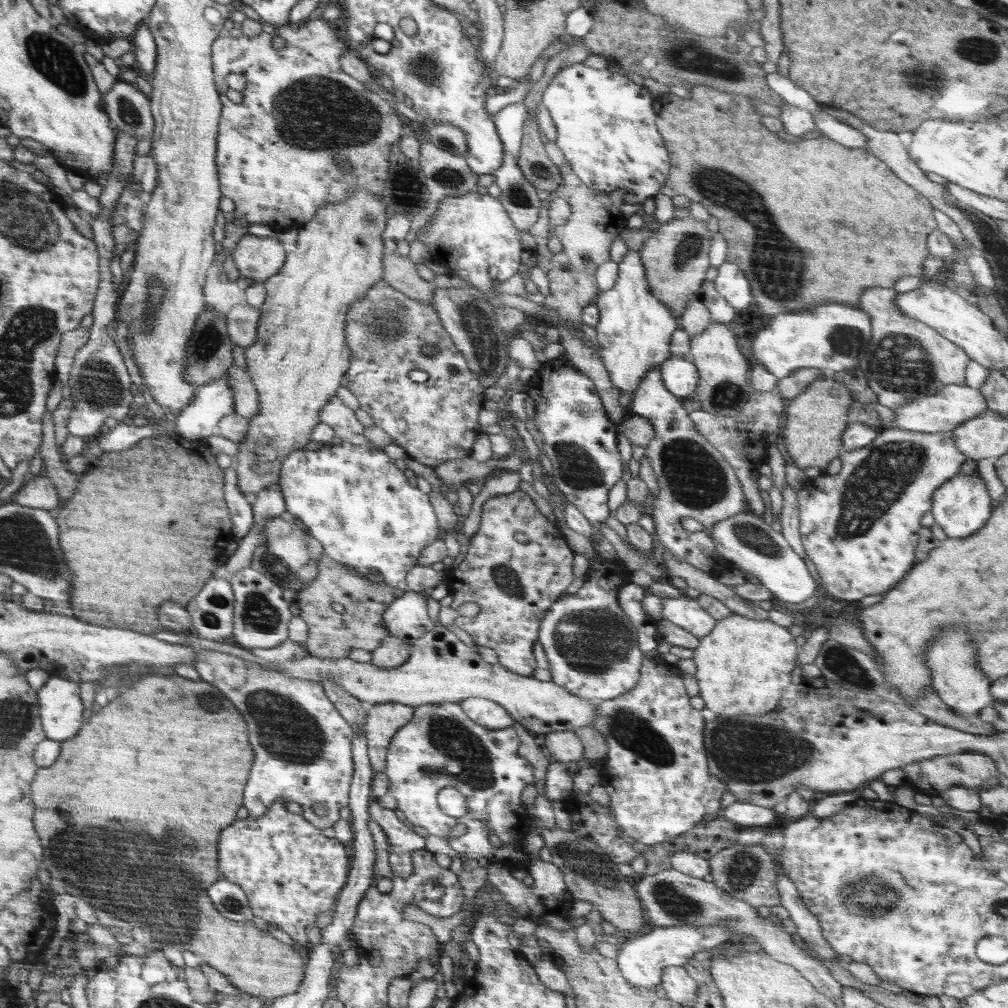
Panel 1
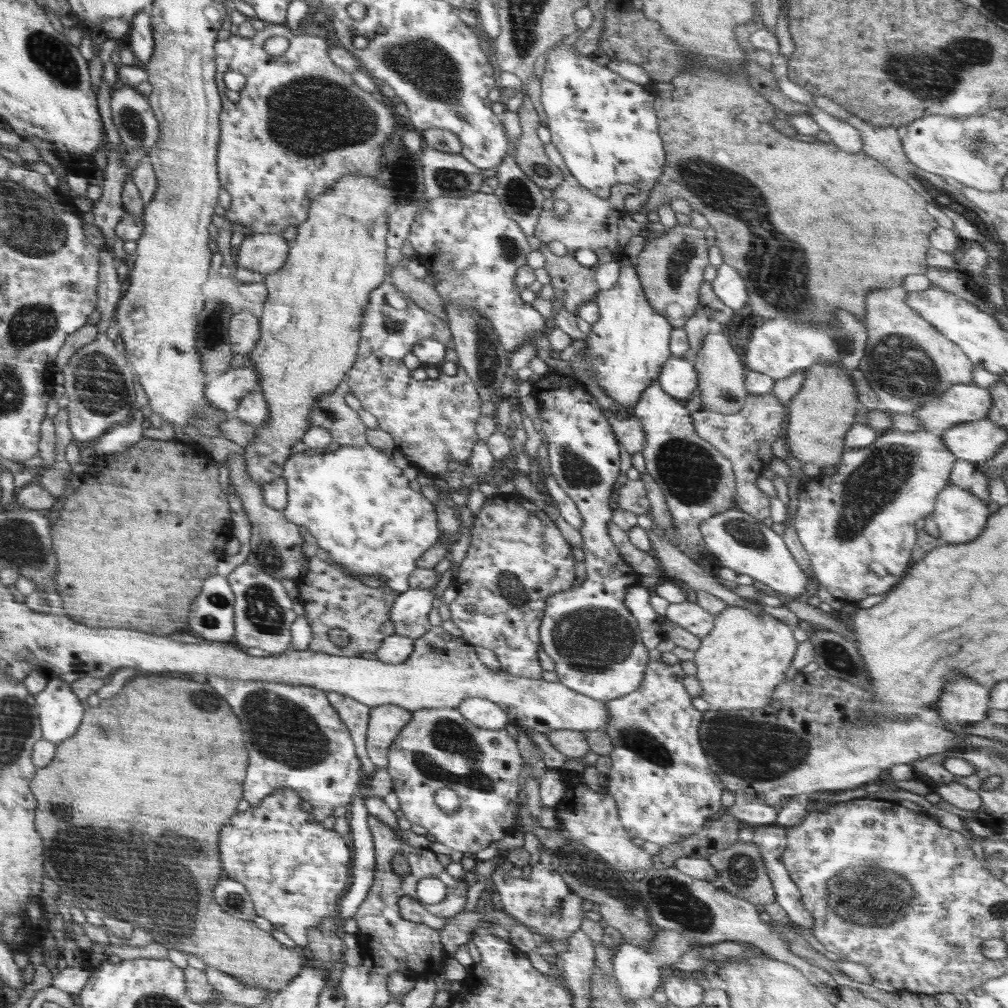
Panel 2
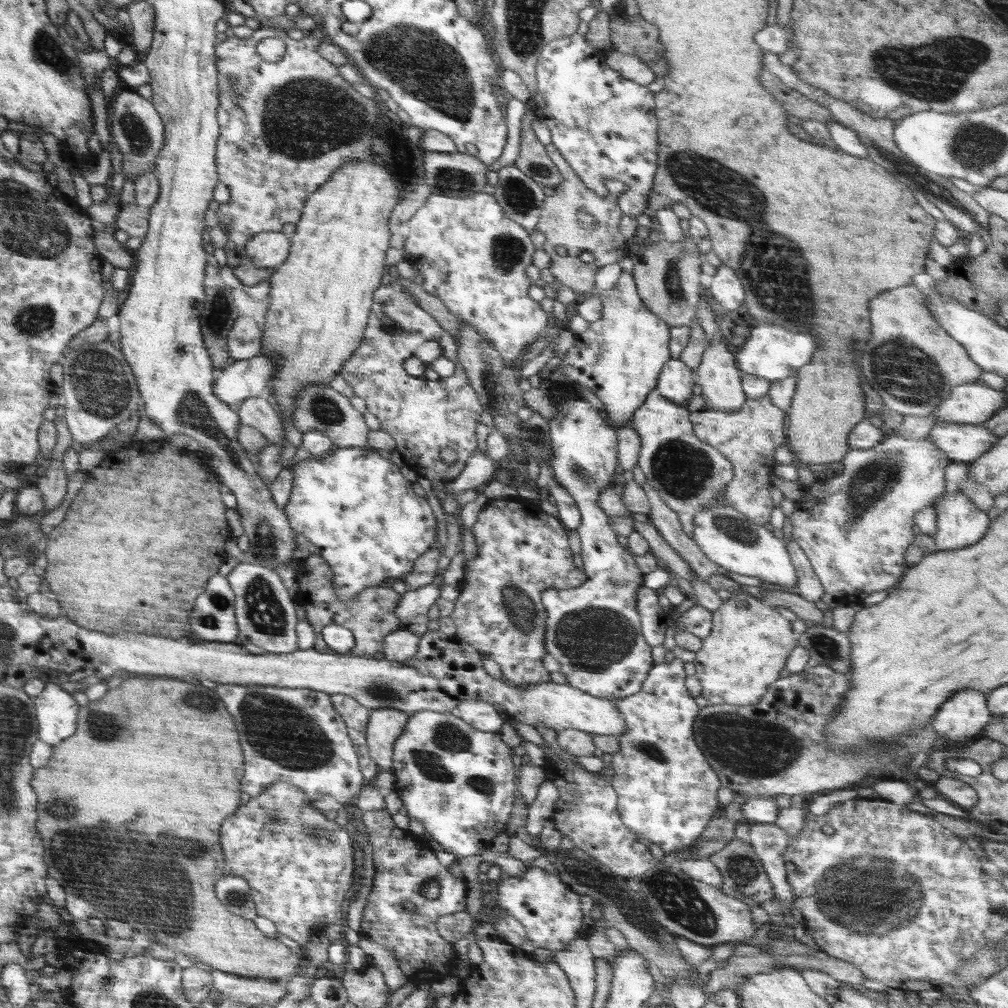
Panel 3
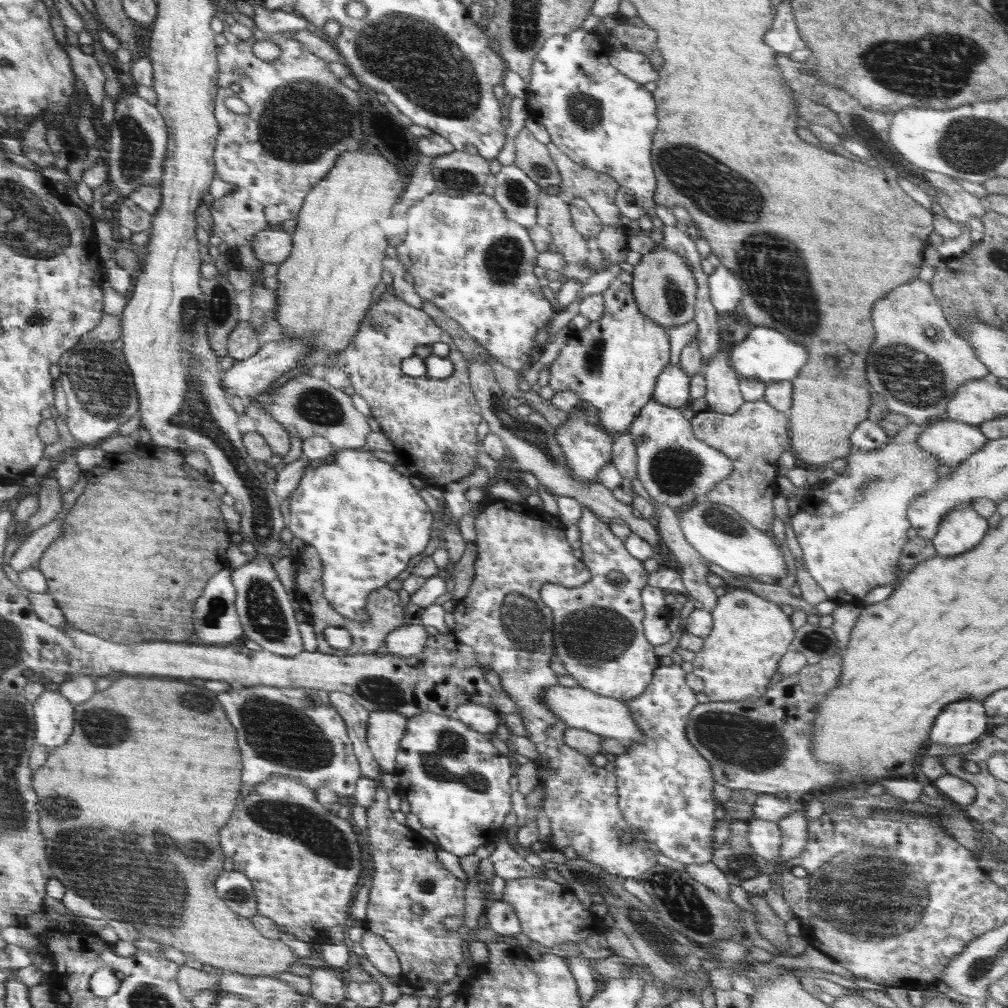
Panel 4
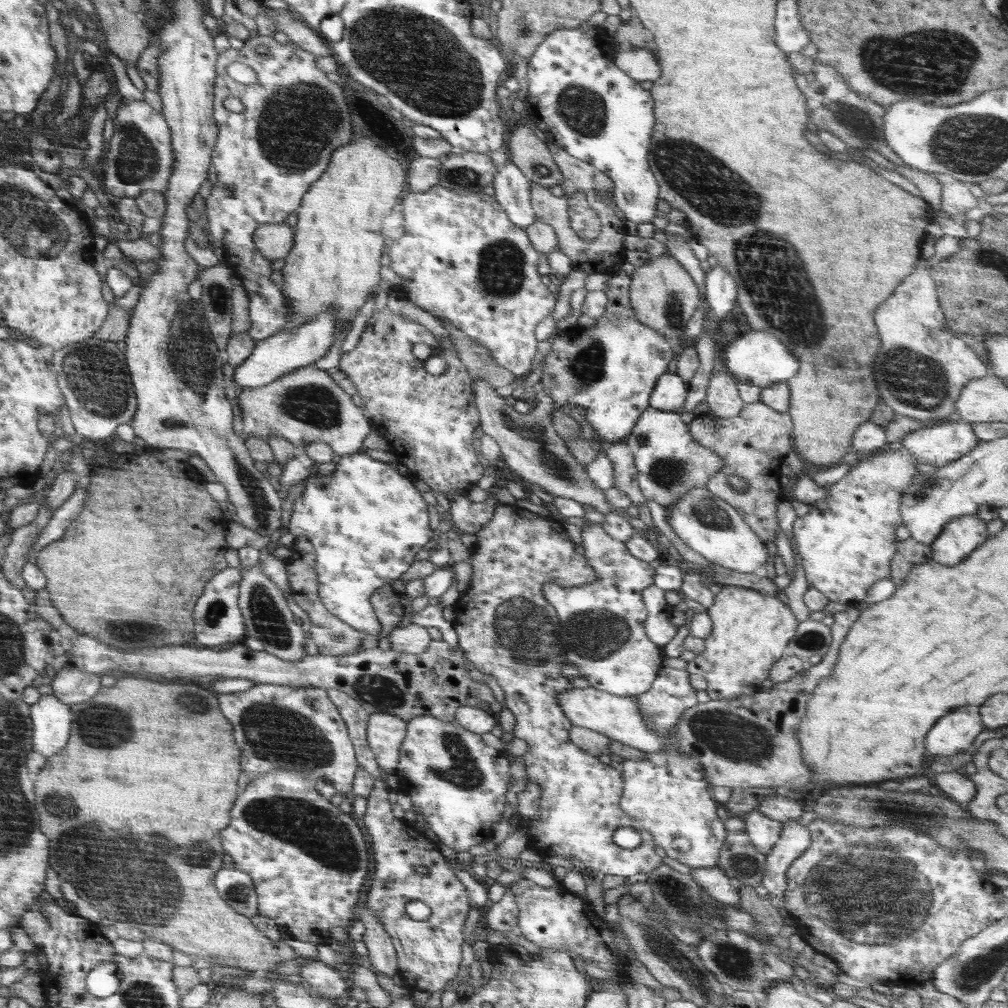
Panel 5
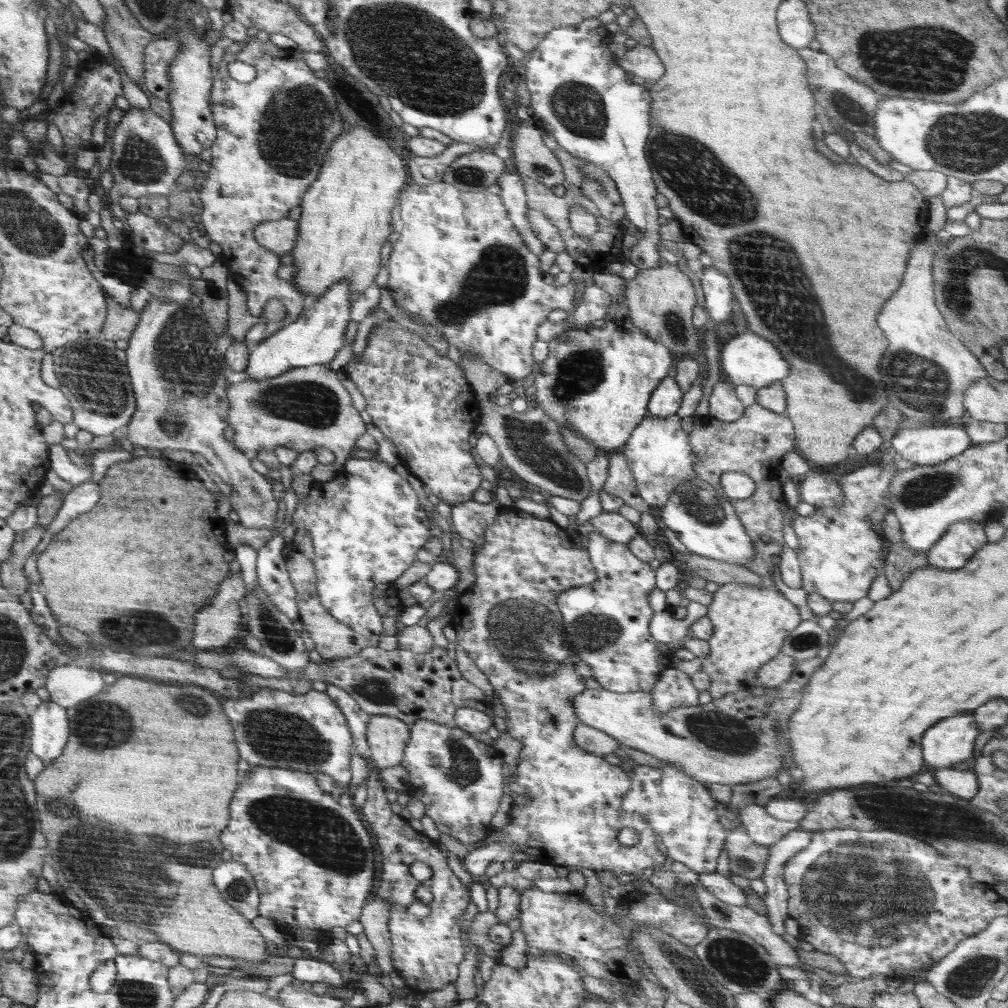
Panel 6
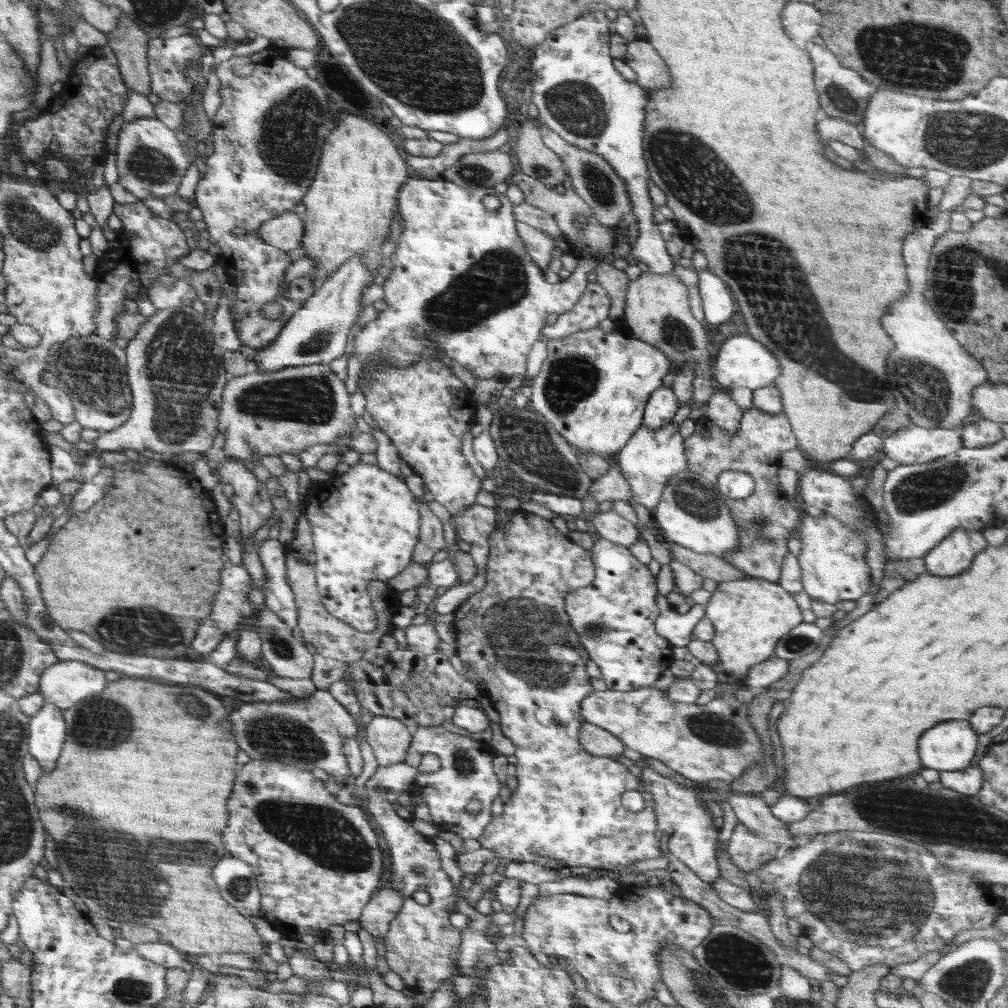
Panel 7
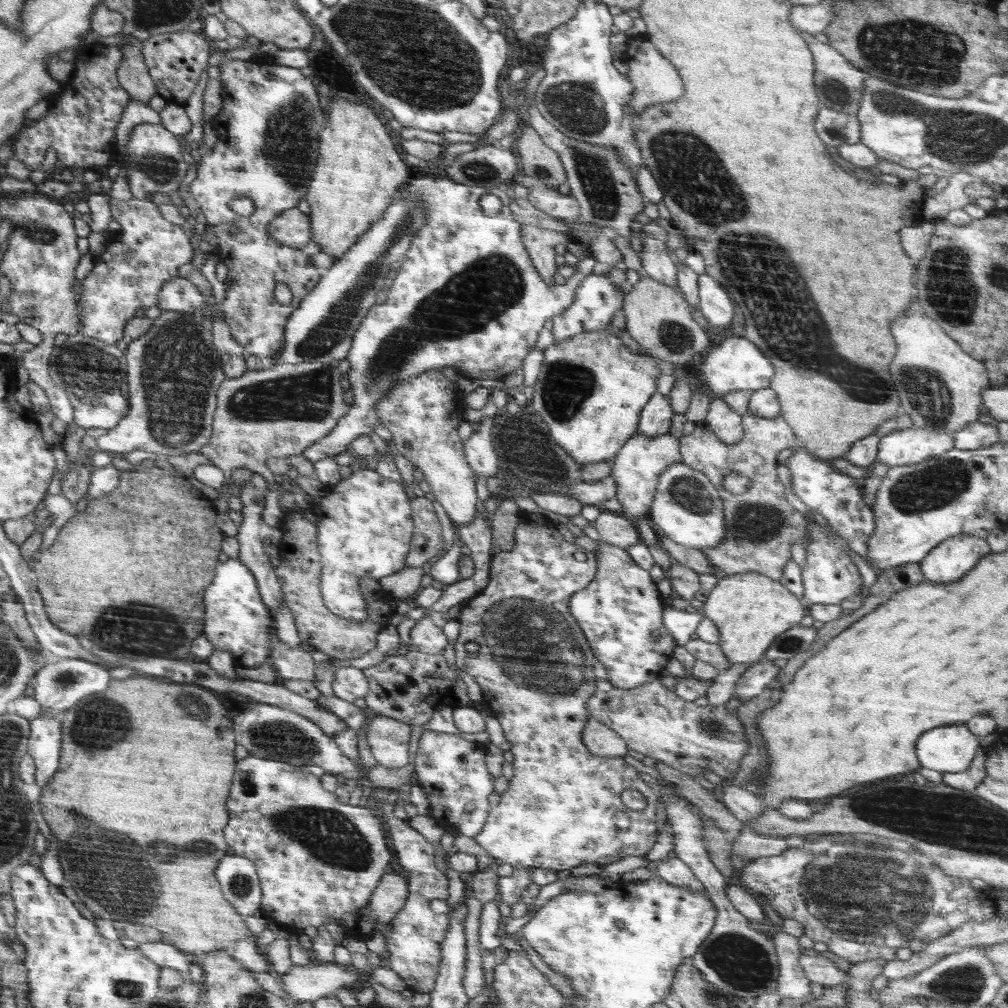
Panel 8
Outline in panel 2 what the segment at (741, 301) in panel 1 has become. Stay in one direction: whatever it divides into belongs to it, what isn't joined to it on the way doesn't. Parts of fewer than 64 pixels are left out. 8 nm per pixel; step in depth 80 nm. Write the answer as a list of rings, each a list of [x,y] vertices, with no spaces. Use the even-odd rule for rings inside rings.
[[[722,263],[717,268],[717,275],[711,282],[717,297],[730,308],[739,310],[749,302],[747,284],[738,270]]]

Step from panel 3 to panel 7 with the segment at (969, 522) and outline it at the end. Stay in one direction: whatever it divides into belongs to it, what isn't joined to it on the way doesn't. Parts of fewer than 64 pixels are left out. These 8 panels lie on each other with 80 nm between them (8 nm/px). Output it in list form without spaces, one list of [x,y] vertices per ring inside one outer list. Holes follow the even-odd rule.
[[[956,528],[923,556],[925,567],[934,576],[956,576],[988,546],[981,531]]]

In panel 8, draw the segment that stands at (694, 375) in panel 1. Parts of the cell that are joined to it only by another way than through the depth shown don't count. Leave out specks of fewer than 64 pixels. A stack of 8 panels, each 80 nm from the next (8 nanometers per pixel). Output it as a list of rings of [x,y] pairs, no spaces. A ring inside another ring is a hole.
[[[656,391],[640,412],[640,420],[636,433],[647,437],[665,435],[671,429],[675,412],[671,407],[668,396]]]

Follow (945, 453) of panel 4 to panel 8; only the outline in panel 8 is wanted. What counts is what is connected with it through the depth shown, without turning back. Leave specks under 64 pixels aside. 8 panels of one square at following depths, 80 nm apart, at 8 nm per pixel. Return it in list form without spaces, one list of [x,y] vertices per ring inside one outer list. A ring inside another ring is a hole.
[[[914,426],[880,438],[875,462],[889,467],[902,467],[922,463],[954,448],[951,433],[934,432]]]

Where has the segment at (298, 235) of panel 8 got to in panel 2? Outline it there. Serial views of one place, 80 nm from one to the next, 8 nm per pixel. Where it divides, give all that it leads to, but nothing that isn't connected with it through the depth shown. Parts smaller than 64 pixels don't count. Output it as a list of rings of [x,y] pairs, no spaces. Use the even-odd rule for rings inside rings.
[[[270,233],[244,236],[239,249],[236,256],[239,266],[266,275],[285,266],[290,250],[281,234]]]

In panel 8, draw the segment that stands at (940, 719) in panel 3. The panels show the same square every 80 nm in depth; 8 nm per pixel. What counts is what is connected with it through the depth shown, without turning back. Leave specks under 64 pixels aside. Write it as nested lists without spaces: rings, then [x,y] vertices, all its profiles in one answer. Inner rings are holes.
[[[965,725],[940,726],[922,734],[916,754],[924,768],[941,773],[962,772],[974,760],[980,741],[981,737],[972,734]]]

